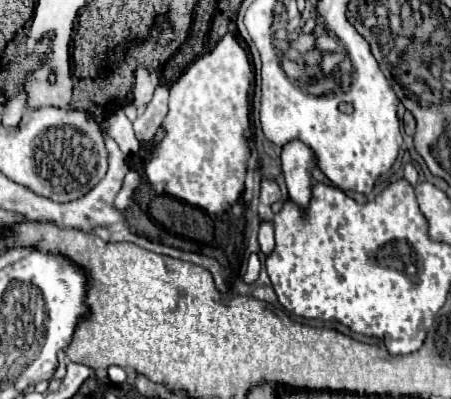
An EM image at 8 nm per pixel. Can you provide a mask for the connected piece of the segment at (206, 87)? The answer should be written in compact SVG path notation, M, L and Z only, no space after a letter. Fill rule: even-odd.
M227 32L221 38L213 52L201 56L183 72L183 76L171 86L169 112L161 124L161 128L165 130L165 138L155 146L153 156L145 168L147 180L155 192L185 200L187 204L199 206L209 214L225 212L241 198L245 190L245 178L249 172L249 160L253 154L249 142L249 96L253 90L253 80L255 76L249 64L249 56L231 32Z

